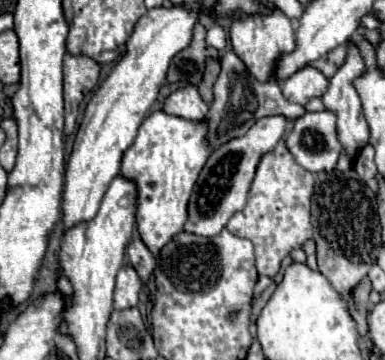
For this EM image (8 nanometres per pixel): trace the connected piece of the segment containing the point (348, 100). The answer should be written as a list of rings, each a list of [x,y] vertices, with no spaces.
[[[351,43],[345,65],[331,77],[329,89],[321,97],[323,103],[325,103],[325,109],[329,109],[329,111],[333,111],[337,115],[337,137],[339,137],[339,141],[343,145],[343,151],[349,155],[349,159],[355,159],[359,155],[359,151],[367,145],[367,139],[369,139],[369,127],[367,127],[363,111],[361,111],[361,99],[359,99],[359,93],[357,93],[357,89],[353,85],[353,79],[357,75],[361,75],[363,71],[365,71],[365,65],[363,65],[361,53],[357,51],[357,45]]]

